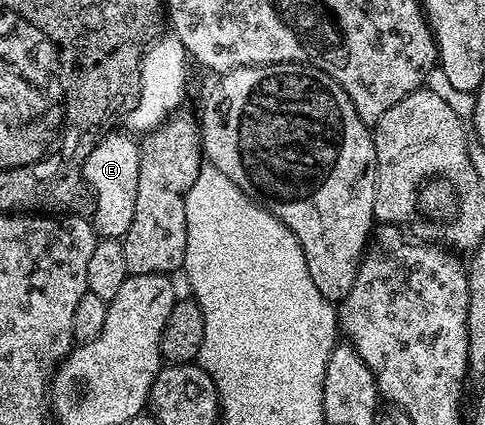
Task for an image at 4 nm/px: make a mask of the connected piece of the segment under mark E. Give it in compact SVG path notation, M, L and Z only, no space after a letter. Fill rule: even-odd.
M109 132L98 142L81 166L81 177L95 195L91 202L91 221L98 239L124 239L135 216L135 192L139 192L139 156L141 148L136 137Z

